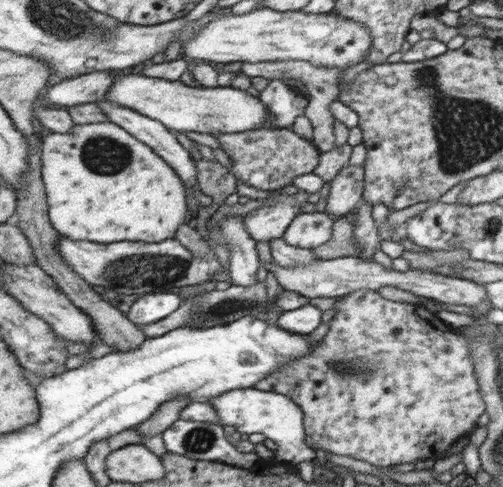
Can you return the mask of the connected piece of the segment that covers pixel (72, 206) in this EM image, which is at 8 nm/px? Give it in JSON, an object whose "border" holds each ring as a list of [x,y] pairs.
{"border":[[[97,122],[92,124],[77,124],[69,133],[51,132],[42,140],[42,176],[49,197],[49,215],[55,229],[73,239],[73,241],[97,241],[97,243],[117,243],[117,241],[147,241],[147,243],[162,242],[176,237],[177,230],[185,225],[189,215],[187,187],[184,179],[165,161],[164,157],[156,152],[144,141],[139,141],[132,133],[113,122]]]}

